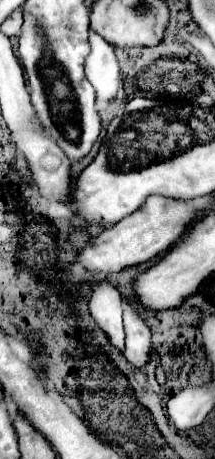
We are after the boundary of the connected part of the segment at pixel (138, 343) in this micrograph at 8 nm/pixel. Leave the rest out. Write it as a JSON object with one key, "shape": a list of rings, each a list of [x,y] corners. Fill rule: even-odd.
{"shape":[[[125,295],[121,297],[123,305],[123,325],[125,325],[125,357],[131,365],[143,367],[149,361],[151,353],[151,329],[139,315],[139,305],[131,303]]]}

